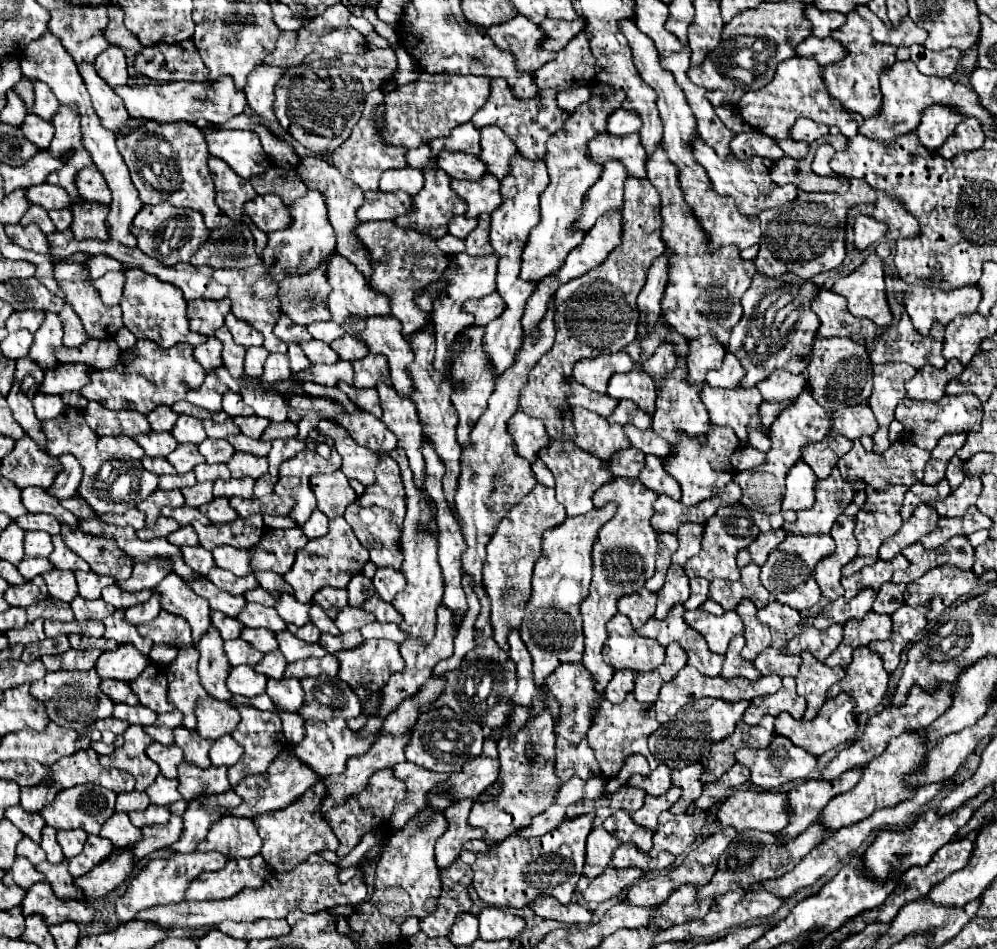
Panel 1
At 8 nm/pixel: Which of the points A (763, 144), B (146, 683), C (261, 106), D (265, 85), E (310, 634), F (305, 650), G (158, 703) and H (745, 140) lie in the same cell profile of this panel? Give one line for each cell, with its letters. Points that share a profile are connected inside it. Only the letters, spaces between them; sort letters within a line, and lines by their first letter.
A H
B G
C D
E
F

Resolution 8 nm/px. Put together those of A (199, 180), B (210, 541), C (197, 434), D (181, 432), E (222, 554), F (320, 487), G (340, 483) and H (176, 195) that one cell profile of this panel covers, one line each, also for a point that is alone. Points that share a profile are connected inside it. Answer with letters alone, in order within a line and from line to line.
A H
B
C D
E
F G

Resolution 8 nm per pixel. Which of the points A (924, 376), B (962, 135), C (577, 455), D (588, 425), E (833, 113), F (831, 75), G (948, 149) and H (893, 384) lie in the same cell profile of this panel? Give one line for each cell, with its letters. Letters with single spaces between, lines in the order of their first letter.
A
B G
C
D
E
F
H

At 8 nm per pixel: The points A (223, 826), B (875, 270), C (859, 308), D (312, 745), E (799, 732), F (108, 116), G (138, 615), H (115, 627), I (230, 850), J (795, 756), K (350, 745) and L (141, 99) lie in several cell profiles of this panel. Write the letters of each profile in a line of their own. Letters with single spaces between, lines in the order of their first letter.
A I
B C
D K
E
F
G
H
J
L

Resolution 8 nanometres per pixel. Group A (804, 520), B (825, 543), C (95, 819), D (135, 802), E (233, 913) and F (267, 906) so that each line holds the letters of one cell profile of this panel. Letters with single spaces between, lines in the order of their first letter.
A
B
C
D
E F

